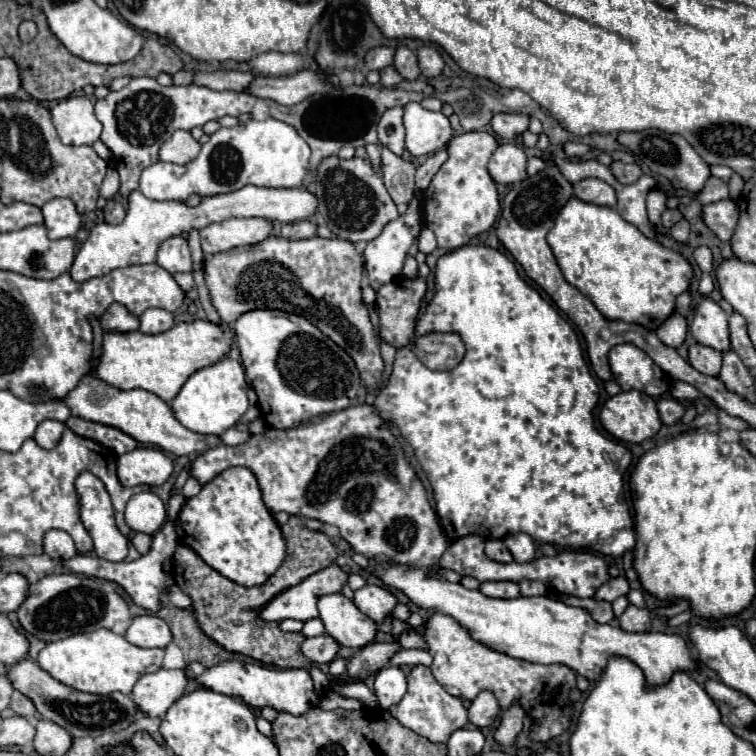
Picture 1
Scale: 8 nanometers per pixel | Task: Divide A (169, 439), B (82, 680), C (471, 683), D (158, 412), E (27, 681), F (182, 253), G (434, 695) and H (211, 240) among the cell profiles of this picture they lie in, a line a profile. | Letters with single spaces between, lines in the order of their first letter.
A D
B
C
E
F
G
H

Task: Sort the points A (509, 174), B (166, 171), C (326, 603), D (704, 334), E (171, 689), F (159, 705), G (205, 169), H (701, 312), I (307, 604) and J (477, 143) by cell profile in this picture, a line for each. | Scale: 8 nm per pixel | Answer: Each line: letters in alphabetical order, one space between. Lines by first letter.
A
B G
C
D H
E F
I
J

